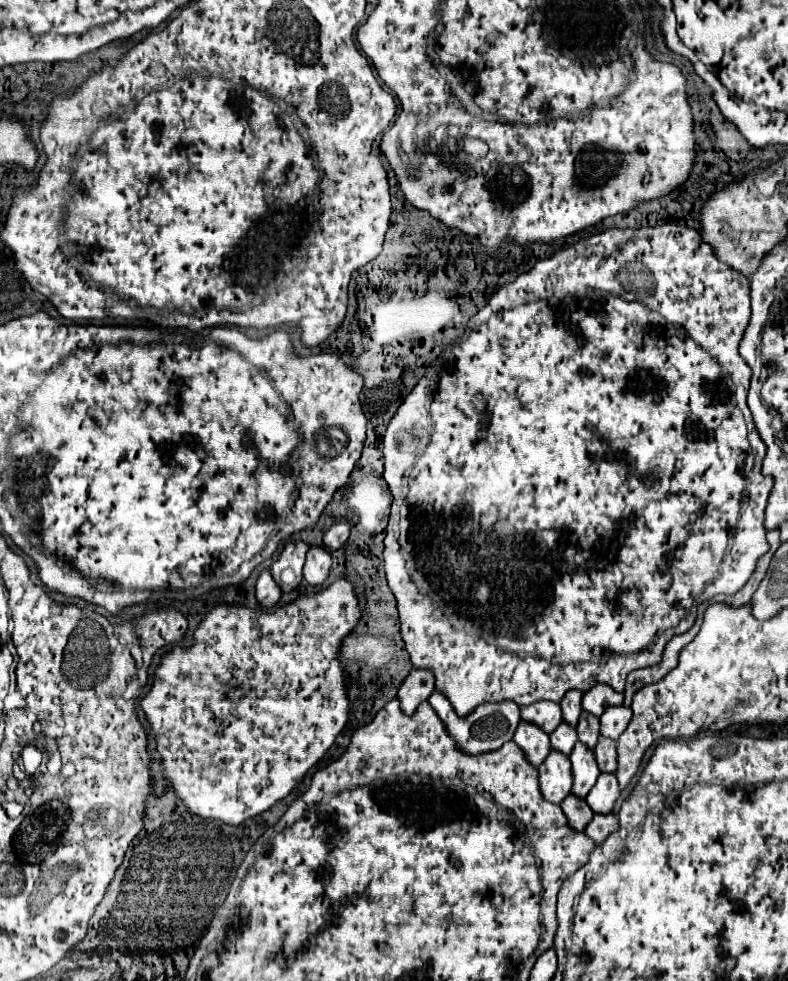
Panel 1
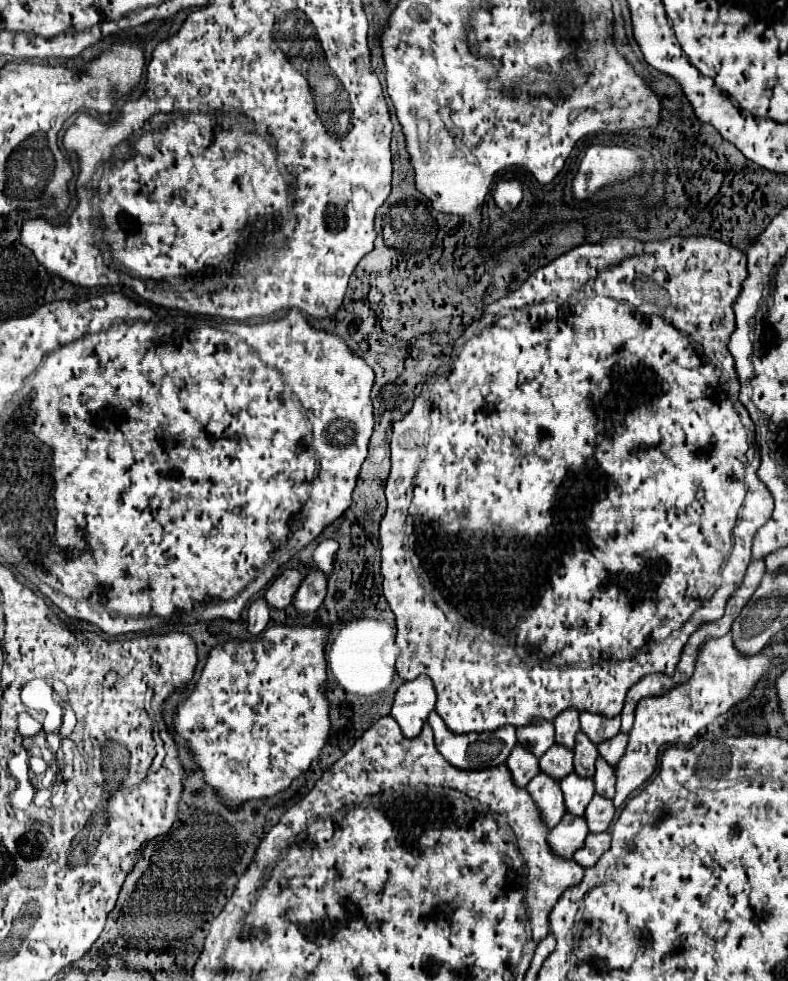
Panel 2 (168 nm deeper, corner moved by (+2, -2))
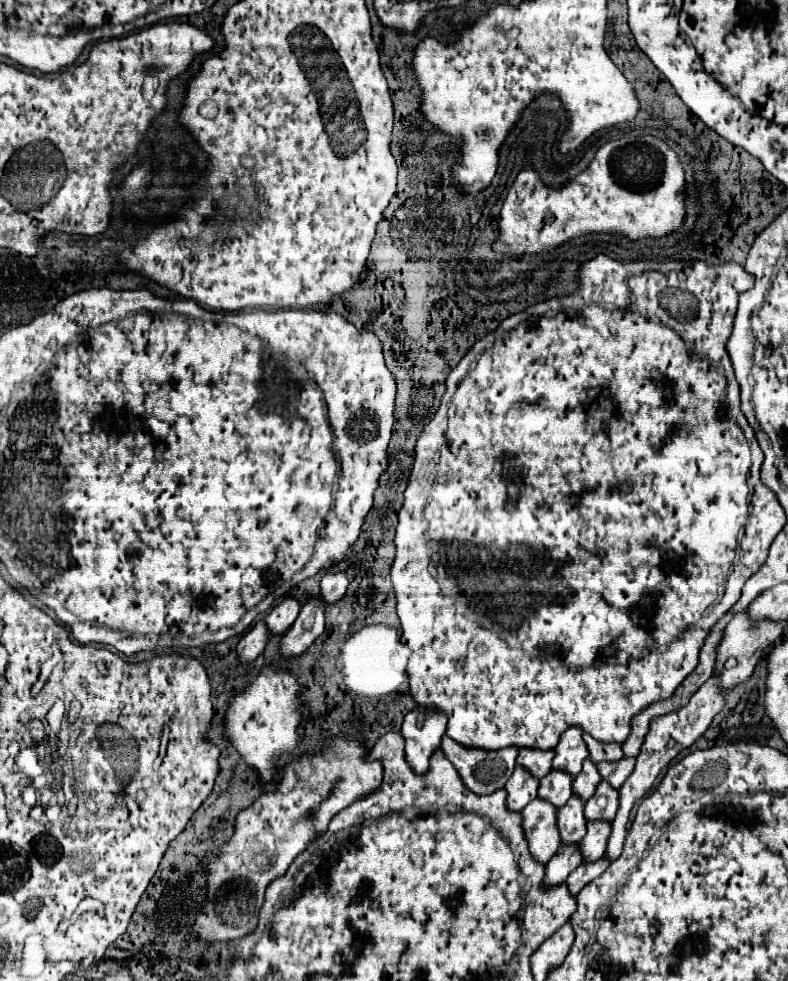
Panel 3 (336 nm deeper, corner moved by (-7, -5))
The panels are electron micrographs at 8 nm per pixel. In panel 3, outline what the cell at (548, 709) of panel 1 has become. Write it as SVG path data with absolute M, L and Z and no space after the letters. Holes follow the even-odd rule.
M520 749L516 763L526 767L534 777L542 779L552 769L554 749L542 751L542 749Z

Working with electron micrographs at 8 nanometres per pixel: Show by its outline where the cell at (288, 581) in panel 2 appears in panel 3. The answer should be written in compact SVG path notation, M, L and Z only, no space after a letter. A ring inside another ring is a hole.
M284 597L268 615L266 615L266 625L270 629L270 633L284 633L292 627L292 623L296 621L300 611L300 603L296 597Z

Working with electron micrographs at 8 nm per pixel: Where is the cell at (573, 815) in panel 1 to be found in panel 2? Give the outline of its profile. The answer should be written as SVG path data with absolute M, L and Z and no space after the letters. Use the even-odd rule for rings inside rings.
M565 814L565 818L547 834L547 842L555 856L571 858L585 844L587 834L585 818L569 818L569 814Z

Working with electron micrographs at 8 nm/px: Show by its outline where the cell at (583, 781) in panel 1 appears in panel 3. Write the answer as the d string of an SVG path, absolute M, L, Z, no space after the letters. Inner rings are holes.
M576 793L562 809L558 809L558 829L564 843L580 841L586 835L586 817L582 817L582 809L584 801Z

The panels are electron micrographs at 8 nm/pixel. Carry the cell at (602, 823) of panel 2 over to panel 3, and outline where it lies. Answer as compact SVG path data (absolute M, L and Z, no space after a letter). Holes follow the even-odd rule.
M588 821L588 833L580 841L584 861L596 861L606 853L606 841L610 837L610 821Z

